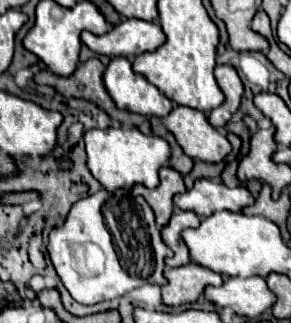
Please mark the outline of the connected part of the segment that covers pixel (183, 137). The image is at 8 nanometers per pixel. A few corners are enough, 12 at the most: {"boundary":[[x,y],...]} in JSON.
{"boundary":[[175,105],[165,117],[181,149],[219,163],[231,143],[205,113]]}

